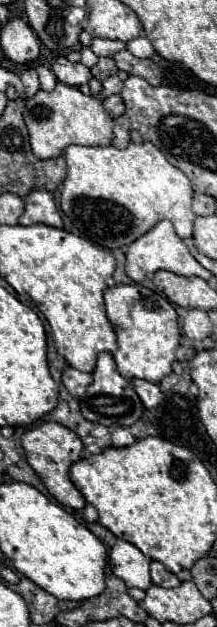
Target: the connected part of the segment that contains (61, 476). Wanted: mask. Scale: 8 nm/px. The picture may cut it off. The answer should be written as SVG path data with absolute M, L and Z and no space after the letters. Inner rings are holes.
M47 421L41 423L35 429L29 429L21 435L21 445L25 449L25 457L29 461L29 465L33 467L33 471L39 475L39 479L45 483L47 491L65 507L71 509L83 509L85 507L85 499L83 495L77 491L77 487L71 483L69 479L69 467L85 457L85 447L81 443L81 439L77 437L75 431L63 427L61 423L55 421Z

